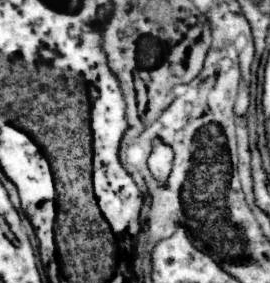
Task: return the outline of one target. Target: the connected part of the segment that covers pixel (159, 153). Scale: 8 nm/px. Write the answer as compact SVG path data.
M155 141L155 149L149 157L149 169L159 181L165 181L165 177L169 175L171 161L173 161L173 151L165 143Z

